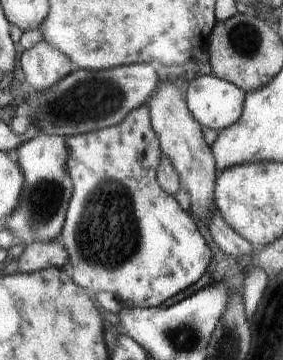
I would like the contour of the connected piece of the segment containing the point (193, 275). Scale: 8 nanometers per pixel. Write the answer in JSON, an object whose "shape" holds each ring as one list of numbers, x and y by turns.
{"shape":[[141,105,141,107,133,109,119,125,97,129,97,131,93,131,93,133,85,133,85,135,73,134,71,137,66,137,66,140,66,168,73,184,73,193,71,193,71,199,69,199,64,224,60,233,60,241,63,247,67,249,67,253,69,253,68,260,69,265,71,265,71,272,69,274,71,279,73,279,79,287,94,291,96,294,100,291,113,293,116,299,124,307,128,308,157,308,161,303,167,301,167,299,175,297,177,293,185,291,187,287,195,285,195,283,203,277,203,273,206,273,207,266,211,261,211,251,207,245,207,241,205,241,205,238,201,235,199,229,197,229,197,221,189,212,179,206,179,203,174,197,171,197,169,193,165,193,165,191,159,187,159,183,157,183,156,171,159,161,161,161,162,151,159,139,157,139,157,134,153,131,151,125,147,105]]}

